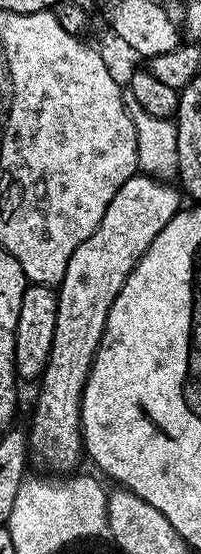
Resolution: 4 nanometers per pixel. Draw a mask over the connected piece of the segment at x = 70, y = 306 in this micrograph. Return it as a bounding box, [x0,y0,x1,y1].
[27,172,182,472]

